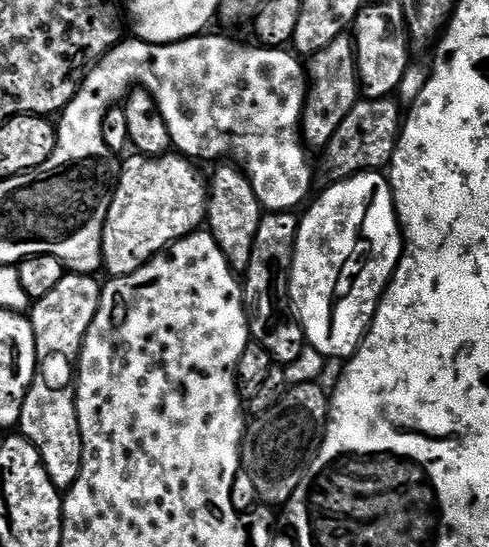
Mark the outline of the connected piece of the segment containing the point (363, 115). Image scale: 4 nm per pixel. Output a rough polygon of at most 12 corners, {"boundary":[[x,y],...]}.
{"boundary":[[390,96],[359,99],[326,145],[326,180],[386,170],[400,132]]}

